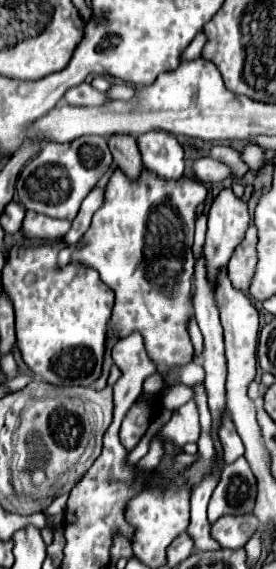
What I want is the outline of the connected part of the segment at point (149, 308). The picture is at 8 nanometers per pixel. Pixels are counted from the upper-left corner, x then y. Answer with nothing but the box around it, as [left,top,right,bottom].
[72,167,208,375]

